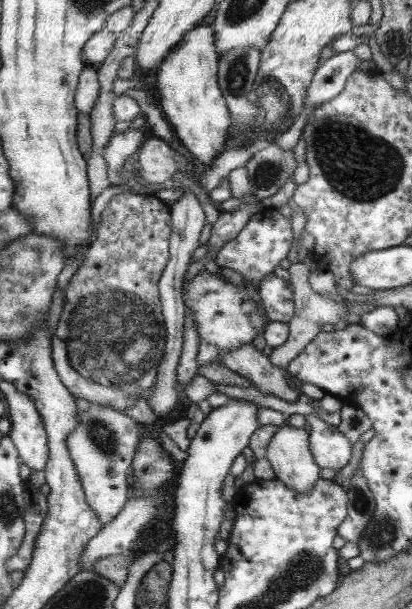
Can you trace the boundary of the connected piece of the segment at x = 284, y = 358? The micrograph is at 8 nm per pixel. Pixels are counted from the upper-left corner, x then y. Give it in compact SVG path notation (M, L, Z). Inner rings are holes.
M302 262L293 263L288 268L290 274L290 283L294 288L294 306L295 306L295 314L291 320L289 320L289 336L287 340L281 344L281 346L277 346L272 350L270 355L270 360L277 365L279 368L284 369L293 358L295 358L302 350L305 348L319 332L321 332L321 328L326 323L335 324L341 318L344 321L349 321L347 318L347 307L345 307L345 303L337 302L332 300L329 297L321 296L321 294L315 293L311 289L311 286L308 282L308 276L313 271L309 269L307 265Z

